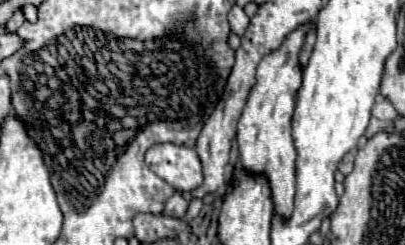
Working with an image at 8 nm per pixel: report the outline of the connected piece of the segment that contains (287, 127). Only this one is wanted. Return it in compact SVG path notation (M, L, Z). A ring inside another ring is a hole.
M313 23L301 25L291 35L285 37L283 45L267 55L257 67L257 83L249 93L247 105L239 117L237 125L237 143L239 143L239 159L247 173L267 177L273 209L277 217L289 217L293 213L293 195L295 195L295 147L291 137L291 115L295 109L295 95L301 87L301 65L299 65L299 49L303 45L303 37Z

